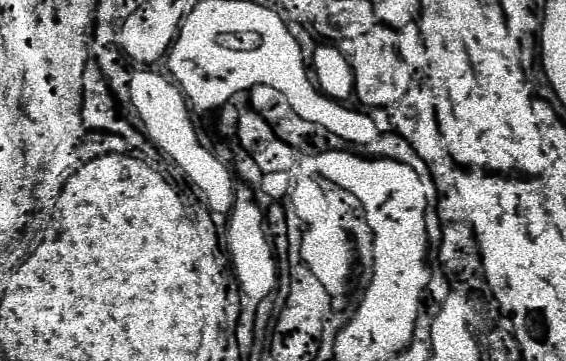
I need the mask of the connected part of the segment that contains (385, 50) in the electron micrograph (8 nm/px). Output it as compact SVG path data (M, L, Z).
M374 25L368 33L354 39L354 45L356 51L352 55L352 67L358 99L370 107L388 107L390 103L396 103L410 89L412 83L410 67L400 59L398 53L398 33L388 27Z

